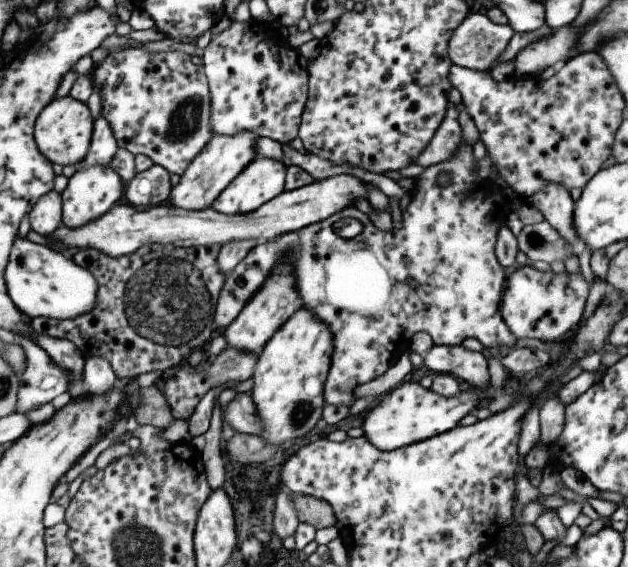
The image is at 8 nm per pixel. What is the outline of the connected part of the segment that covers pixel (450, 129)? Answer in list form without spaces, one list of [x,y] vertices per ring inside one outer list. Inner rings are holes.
[[[450,103],[448,112],[436,130],[435,138],[432,144],[426,147],[426,150],[416,158],[416,164],[420,166],[431,167],[441,162],[450,160],[456,152],[462,136],[460,124],[458,124],[458,110],[456,105]]]

